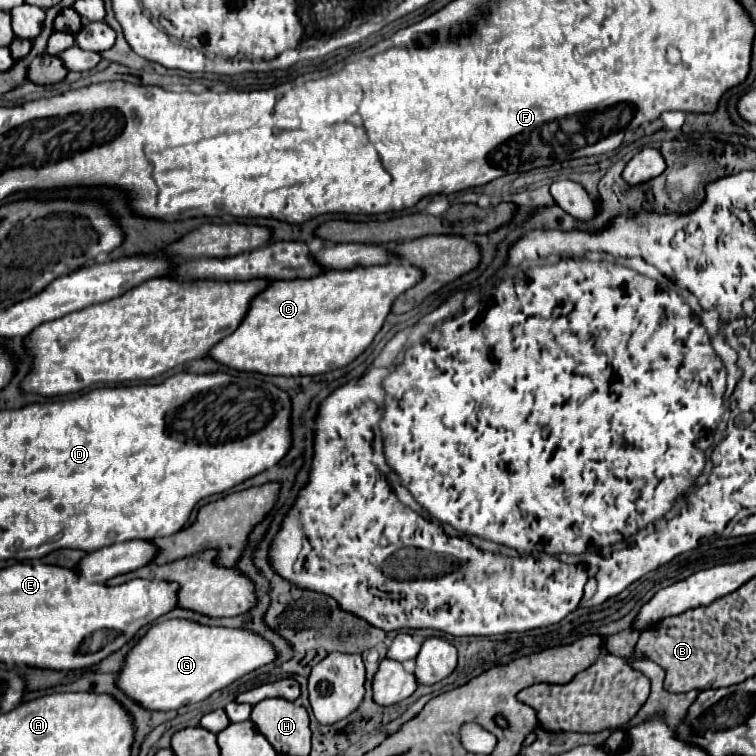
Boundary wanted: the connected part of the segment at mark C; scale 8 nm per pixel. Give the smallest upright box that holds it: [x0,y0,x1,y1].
[207,261,421,377]

